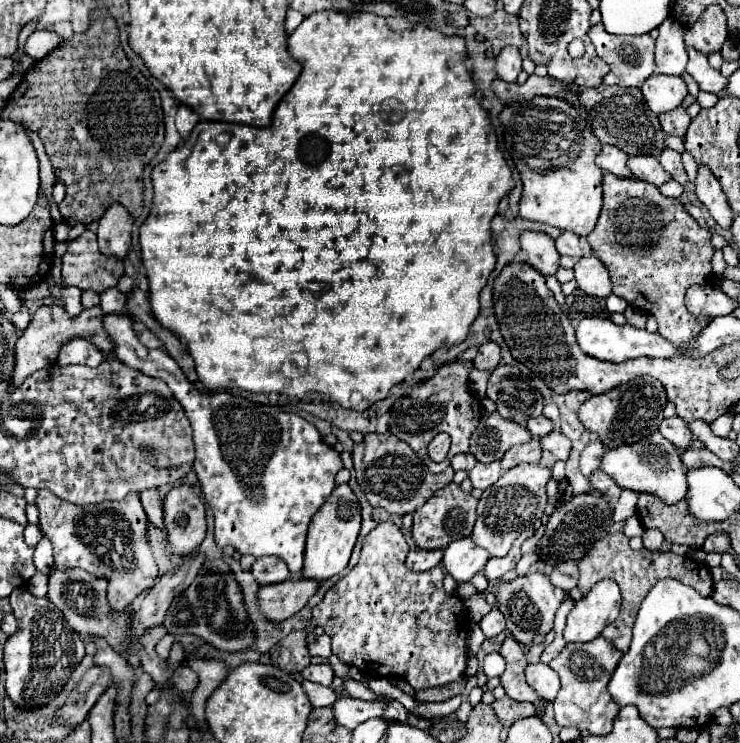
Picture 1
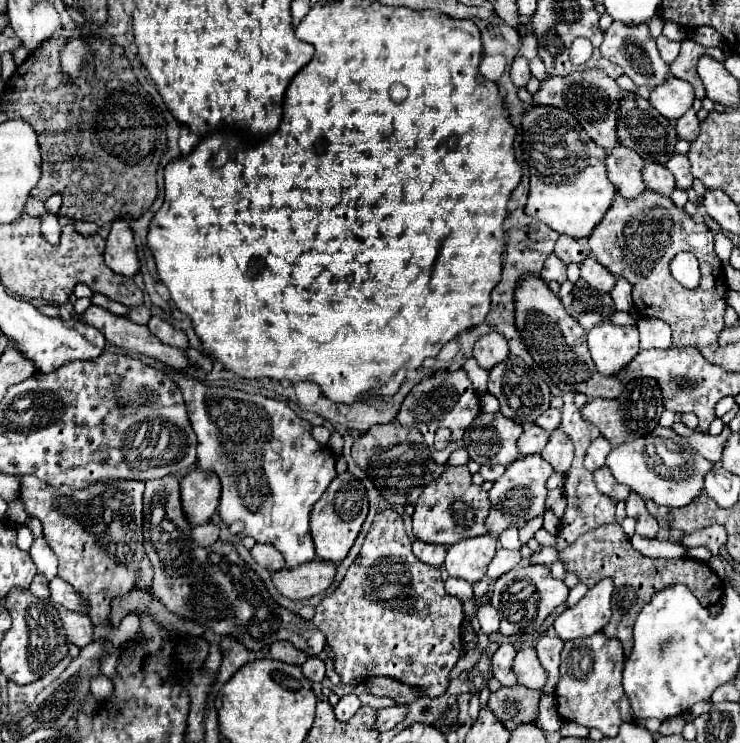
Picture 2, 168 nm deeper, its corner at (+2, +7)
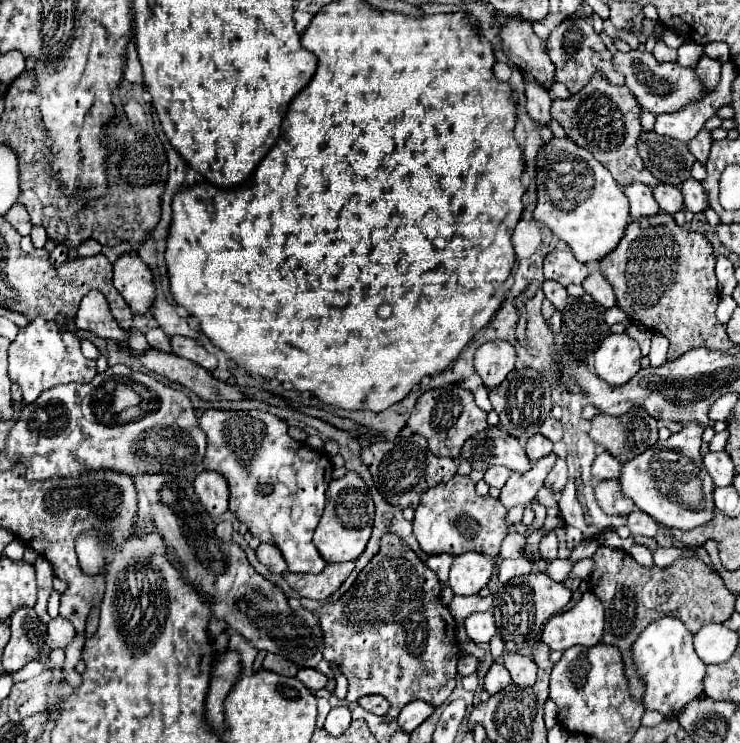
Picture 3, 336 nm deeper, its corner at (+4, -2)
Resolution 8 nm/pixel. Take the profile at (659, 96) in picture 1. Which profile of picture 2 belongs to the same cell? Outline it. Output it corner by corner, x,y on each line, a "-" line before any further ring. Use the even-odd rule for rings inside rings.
671,76
659,88
655,88
649,98
651,106
659,110
659,114
665,116
667,120
679,120
679,116
683,116
683,112
691,108
693,100
695,100
693,86
675,76

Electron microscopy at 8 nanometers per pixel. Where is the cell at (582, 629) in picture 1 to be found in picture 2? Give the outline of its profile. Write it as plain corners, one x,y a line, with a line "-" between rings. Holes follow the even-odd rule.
601,580
575,604
561,612
553,628
561,640
575,640
583,636
591,636
609,622
611,618
611,592
613,582

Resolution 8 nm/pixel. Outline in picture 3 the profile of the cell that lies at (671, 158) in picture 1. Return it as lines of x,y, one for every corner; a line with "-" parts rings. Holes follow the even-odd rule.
689,177
687,181
683,181
679,185
679,189
683,193
683,205
685,205
685,209
689,209
693,213
701,213
701,211
705,211
709,207
705,191
701,189
701,183
695,181
693,177

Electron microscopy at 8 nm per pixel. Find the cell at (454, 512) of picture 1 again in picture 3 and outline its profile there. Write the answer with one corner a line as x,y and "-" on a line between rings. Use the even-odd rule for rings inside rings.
455,475
451,481
439,483
421,495
421,503
415,509
413,535
427,555
449,553
455,557
467,551
497,555
507,535
505,513
507,509
499,503
499,499
489,495
479,497
475,493
475,483
469,477

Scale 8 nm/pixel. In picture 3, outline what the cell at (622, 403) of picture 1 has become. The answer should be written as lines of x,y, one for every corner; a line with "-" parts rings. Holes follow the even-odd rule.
635,407
621,417
599,413
591,419
589,435
623,463
657,443
657,421
643,407

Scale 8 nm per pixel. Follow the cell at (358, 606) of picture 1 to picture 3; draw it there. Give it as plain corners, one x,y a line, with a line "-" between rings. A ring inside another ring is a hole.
385,531
381,537
379,553
369,561
369,565
357,575
355,583
343,597
333,605
321,607
319,625
323,631
323,657
327,661
337,661
341,673
349,681
347,701
355,701
363,695
377,693
391,703
387,719
395,719
399,709
409,701
423,699
425,703
439,707
447,701
455,687
459,647
455,641
455,619
447,605
441,603
441,585
437,575
415,555
407,543
393,531

